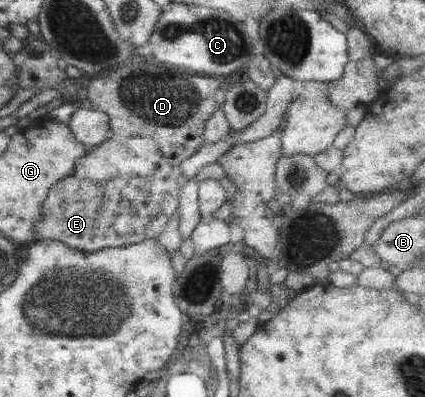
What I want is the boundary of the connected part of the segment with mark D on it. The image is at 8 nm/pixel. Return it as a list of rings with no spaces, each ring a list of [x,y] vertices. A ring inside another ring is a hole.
[[[139,57],[111,69],[106,77],[94,78],[83,100],[89,107],[108,115],[111,136],[150,137],[156,141],[167,162],[179,167],[204,143],[205,124],[219,107],[215,93],[220,85],[212,77],[198,77],[188,69],[162,69],[148,58]]]

